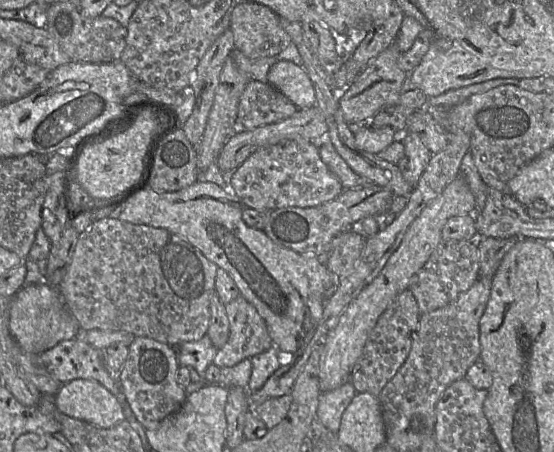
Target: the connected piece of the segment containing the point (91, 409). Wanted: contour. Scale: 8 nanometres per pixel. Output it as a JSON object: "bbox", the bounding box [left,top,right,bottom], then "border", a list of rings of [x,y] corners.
{"bbox":[55,379,125,428],"border":[[[77,379],[62,384],[55,398],[60,412],[99,428],[111,428],[125,420],[118,399],[94,380]]]}

